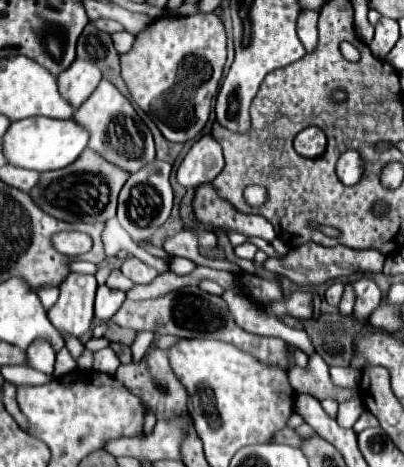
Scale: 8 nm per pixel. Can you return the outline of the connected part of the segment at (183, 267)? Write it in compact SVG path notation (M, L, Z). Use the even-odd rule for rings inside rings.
M173 257L169 263L169 269L177 275L187 275L195 269L195 263L191 259L185 259L185 257Z

